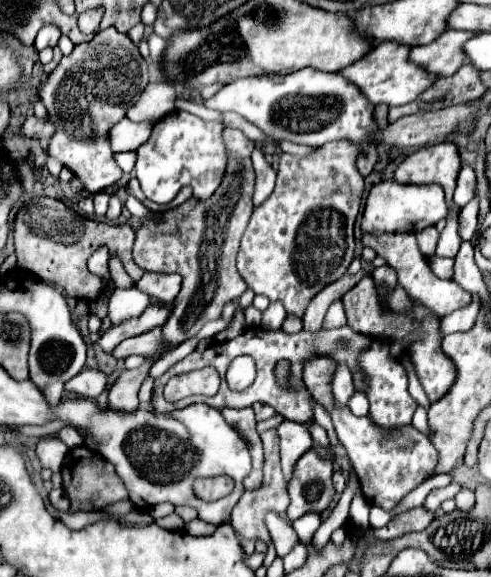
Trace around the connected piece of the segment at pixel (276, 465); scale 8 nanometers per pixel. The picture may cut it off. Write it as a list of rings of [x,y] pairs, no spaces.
[[[268,429],[264,433],[260,433],[262,443],[264,443],[264,479],[258,485],[258,489],[252,491],[244,491],[244,495],[240,497],[240,501],[236,503],[232,517],[230,517],[230,525],[234,527],[236,533],[240,533],[244,539],[254,539],[254,541],[264,541],[266,545],[270,543],[270,533],[266,529],[264,517],[266,513],[274,511],[280,517],[286,517],[286,509],[290,505],[290,497],[286,491],[286,483],[284,483],[284,475],[280,469],[280,451],[278,451],[278,433],[276,429]]]

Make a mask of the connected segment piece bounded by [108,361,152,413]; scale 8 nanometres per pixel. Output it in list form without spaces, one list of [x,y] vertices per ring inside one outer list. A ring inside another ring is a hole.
[[[146,361],[134,371],[122,371],[116,383],[108,391],[108,407],[114,411],[136,411],[138,409],[138,389],[146,379],[148,367],[152,361]]]

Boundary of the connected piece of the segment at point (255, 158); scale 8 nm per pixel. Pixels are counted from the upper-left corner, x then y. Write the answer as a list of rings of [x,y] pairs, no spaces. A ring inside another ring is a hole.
[[[260,147],[254,149],[252,153],[252,163],[256,169],[256,189],[254,189],[254,205],[262,205],[270,193],[274,191],[274,183],[276,183],[276,171],[272,165],[266,163],[264,153],[260,151]]]

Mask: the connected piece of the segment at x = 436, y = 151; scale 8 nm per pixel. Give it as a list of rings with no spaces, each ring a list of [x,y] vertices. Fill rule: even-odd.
[[[438,143],[422,147],[410,153],[394,171],[394,181],[404,185],[428,185],[438,183],[444,187],[449,211],[460,211],[453,201],[456,177],[462,167],[458,149],[454,143]]]

